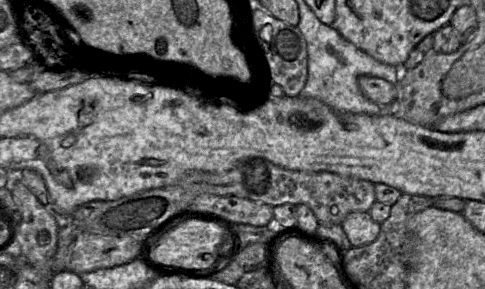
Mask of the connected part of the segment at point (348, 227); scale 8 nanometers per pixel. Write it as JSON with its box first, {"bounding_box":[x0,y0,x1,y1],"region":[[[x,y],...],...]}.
{"bounding_box":[341,211,380,247],"region":[[[366,211],[348,214],[341,226],[352,247],[360,247],[375,241],[380,233],[380,225]]]}

